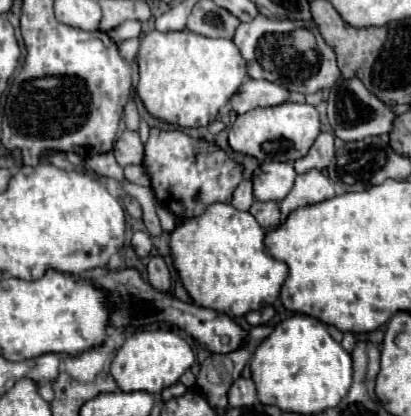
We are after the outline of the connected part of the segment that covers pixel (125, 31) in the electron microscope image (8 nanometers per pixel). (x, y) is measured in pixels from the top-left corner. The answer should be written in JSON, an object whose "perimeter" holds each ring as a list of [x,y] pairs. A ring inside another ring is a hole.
{"perimeter":[[[125,21],[125,23],[117,25],[115,29],[111,29],[109,35],[113,37],[115,43],[121,43],[129,37],[139,37],[141,35],[141,23],[139,21]]]}

